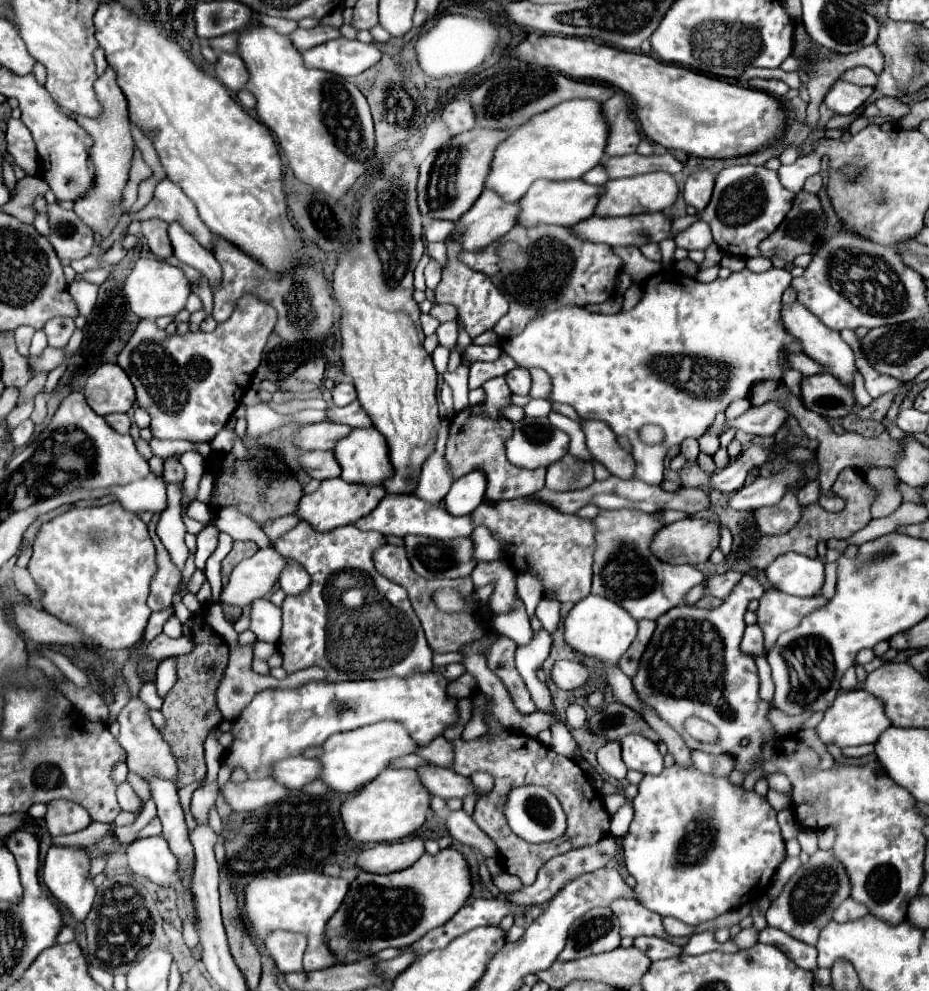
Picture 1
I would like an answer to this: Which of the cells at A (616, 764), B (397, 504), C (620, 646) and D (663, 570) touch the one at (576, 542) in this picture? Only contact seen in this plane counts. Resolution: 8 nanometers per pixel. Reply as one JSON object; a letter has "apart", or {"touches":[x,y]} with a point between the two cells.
{"A":"apart","B":{"touches":[472,519]},"C":{"touches":[582,598]},"D":{"touches":[592,556]}}

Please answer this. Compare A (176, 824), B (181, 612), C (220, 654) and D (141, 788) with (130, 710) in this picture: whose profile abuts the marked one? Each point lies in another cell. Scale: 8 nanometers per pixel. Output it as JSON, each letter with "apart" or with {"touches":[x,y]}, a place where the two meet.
{"A":{"touches":[162,777]},"B":"apart","C":{"touches":[171,754]},"D":{"touches":[137,774]}}

